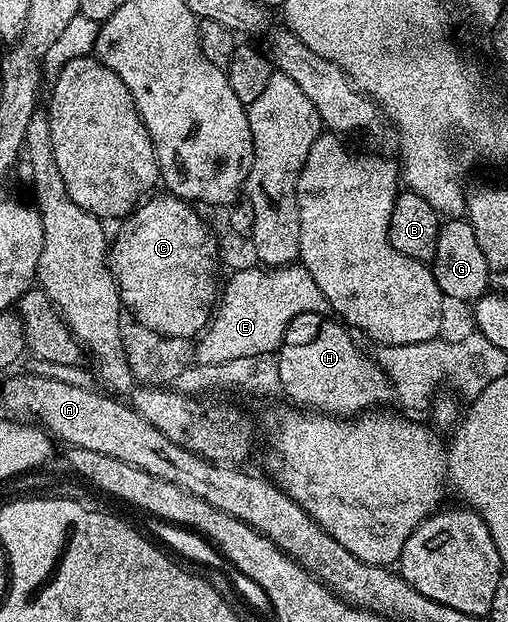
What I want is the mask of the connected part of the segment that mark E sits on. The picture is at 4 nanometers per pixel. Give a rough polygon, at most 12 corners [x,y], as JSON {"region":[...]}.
{"region":[[303,264],[231,271],[198,365],[279,351],[329,313]]}

